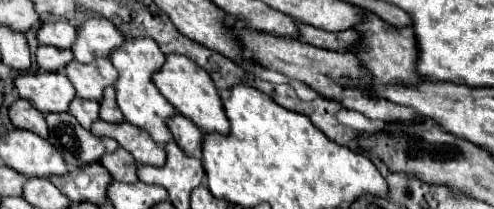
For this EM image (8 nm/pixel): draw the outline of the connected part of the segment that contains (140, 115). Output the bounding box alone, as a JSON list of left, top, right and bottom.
[110,37,178,147]

